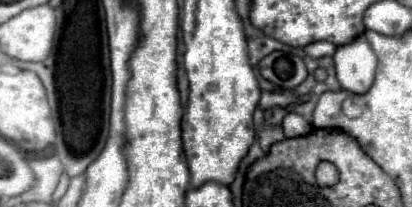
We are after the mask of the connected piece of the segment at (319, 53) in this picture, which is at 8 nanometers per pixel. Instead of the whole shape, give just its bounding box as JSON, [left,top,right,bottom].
[304,42,336,58]

